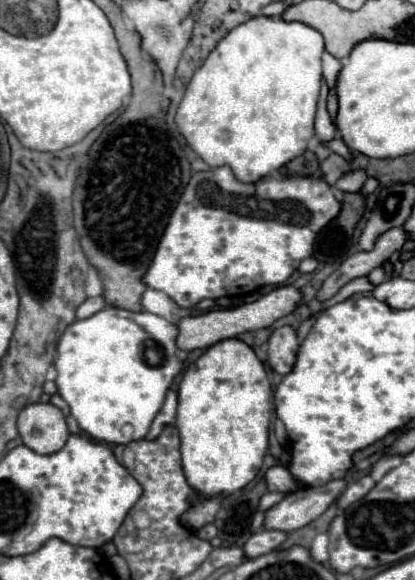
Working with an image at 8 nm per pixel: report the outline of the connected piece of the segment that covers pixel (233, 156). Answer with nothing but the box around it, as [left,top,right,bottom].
[175,16,323,182]

